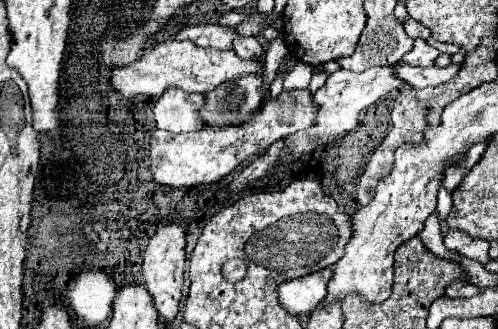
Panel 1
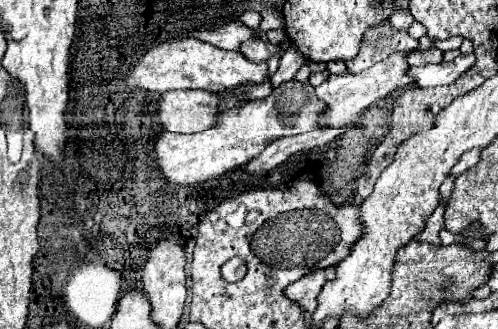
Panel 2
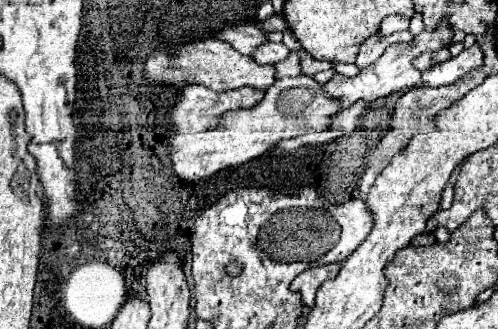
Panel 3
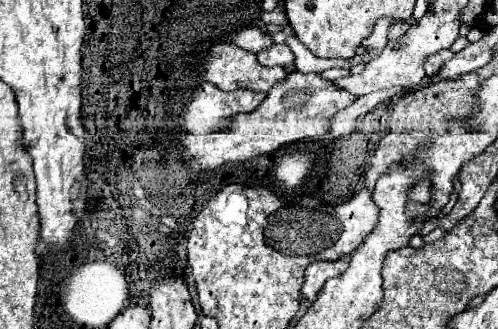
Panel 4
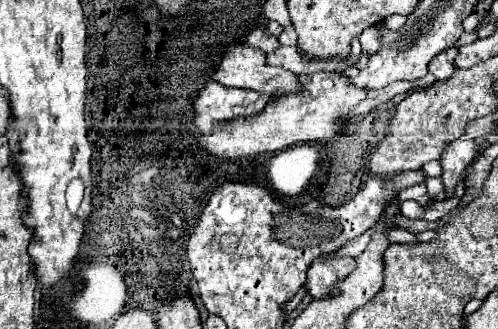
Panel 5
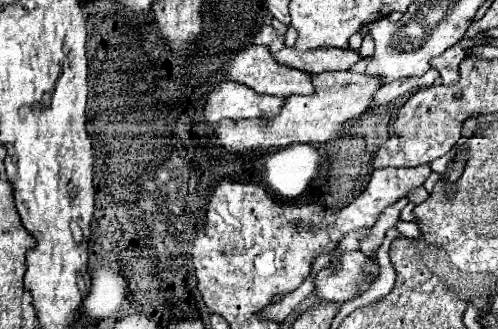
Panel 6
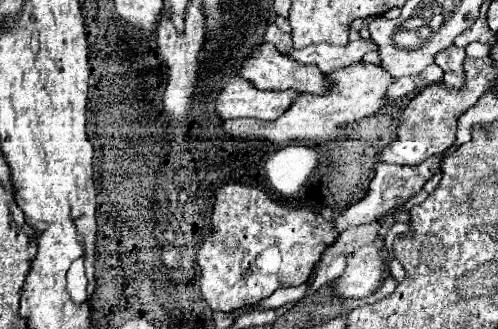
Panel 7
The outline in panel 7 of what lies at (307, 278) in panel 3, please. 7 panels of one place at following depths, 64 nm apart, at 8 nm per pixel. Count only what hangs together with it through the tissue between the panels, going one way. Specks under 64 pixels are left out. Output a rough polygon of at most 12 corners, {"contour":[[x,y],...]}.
{"contour":[[376,238],[348,256],[334,296],[366,298],[382,280]]}

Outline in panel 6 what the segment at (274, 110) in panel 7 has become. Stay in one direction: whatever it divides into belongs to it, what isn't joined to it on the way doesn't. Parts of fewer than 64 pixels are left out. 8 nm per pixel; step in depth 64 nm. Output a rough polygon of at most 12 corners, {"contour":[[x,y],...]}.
{"contour":[[218,82],[204,104],[204,122],[272,118],[284,98]]}

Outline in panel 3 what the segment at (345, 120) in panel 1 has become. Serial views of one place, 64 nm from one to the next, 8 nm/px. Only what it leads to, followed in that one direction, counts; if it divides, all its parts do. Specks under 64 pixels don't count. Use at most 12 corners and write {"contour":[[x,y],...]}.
{"contour":[[448,24],[394,44],[352,78],[334,74],[322,92],[340,102],[372,102],[422,86],[412,58],[444,48]]}

